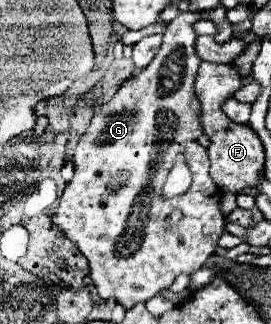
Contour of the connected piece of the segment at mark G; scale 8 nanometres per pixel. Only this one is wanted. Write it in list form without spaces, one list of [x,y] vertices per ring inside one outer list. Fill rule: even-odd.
[[[176,16],[170,22],[170,30],[164,32],[162,48],[154,56],[154,60],[138,74],[124,80],[118,92],[108,102],[96,108],[88,130],[76,144],[74,178],[64,188],[58,210],[52,218],[52,222],[62,228],[66,238],[72,240],[78,250],[88,258],[90,278],[100,298],[114,298],[124,308],[132,308],[138,302],[150,300],[160,290],[168,288],[178,278],[178,274],[192,274],[202,268],[208,256],[216,250],[218,238],[224,232],[226,218],[218,206],[222,192],[218,192],[218,186],[208,174],[210,162],[206,148],[198,144],[198,138],[202,136],[202,126],[198,120],[200,102],[194,94],[194,78],[200,66],[200,58],[194,50],[196,34],[192,30],[192,24],[196,20],[202,20],[202,16]],[[178,156],[184,156],[190,166],[192,186],[190,190],[186,190],[186,194],[180,194],[178,198],[162,198],[166,174],[170,172],[170,166],[174,166]],[[114,174],[124,176],[118,190],[110,190],[110,180],[114,178]],[[174,208],[182,210],[184,218],[178,226],[168,228],[164,220]]]

